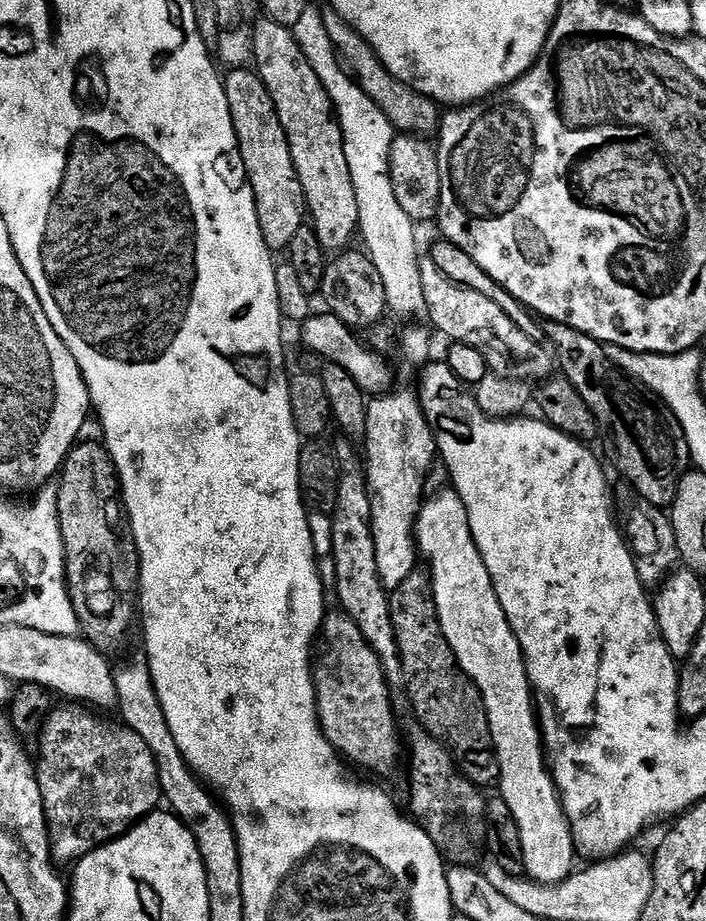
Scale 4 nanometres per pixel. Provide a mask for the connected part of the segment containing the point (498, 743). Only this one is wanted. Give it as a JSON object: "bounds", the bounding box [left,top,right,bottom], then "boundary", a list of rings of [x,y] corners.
{"bounds":[414,491,578,884],"boundary":[[[447,491],[421,503],[414,529],[416,546],[419,555],[428,559],[432,601],[442,634],[456,664],[478,686],[486,706],[500,767],[498,791],[510,806],[514,822],[518,822],[518,834],[522,834],[524,871],[539,884],[560,884],[577,867],[578,849],[548,771],[522,646],[506,618],[506,610],[502,610],[502,602],[498,602],[498,594],[494,594],[494,582],[490,582],[490,570],[486,570],[486,562],[482,562],[474,542],[466,506],[458,493]]]}

